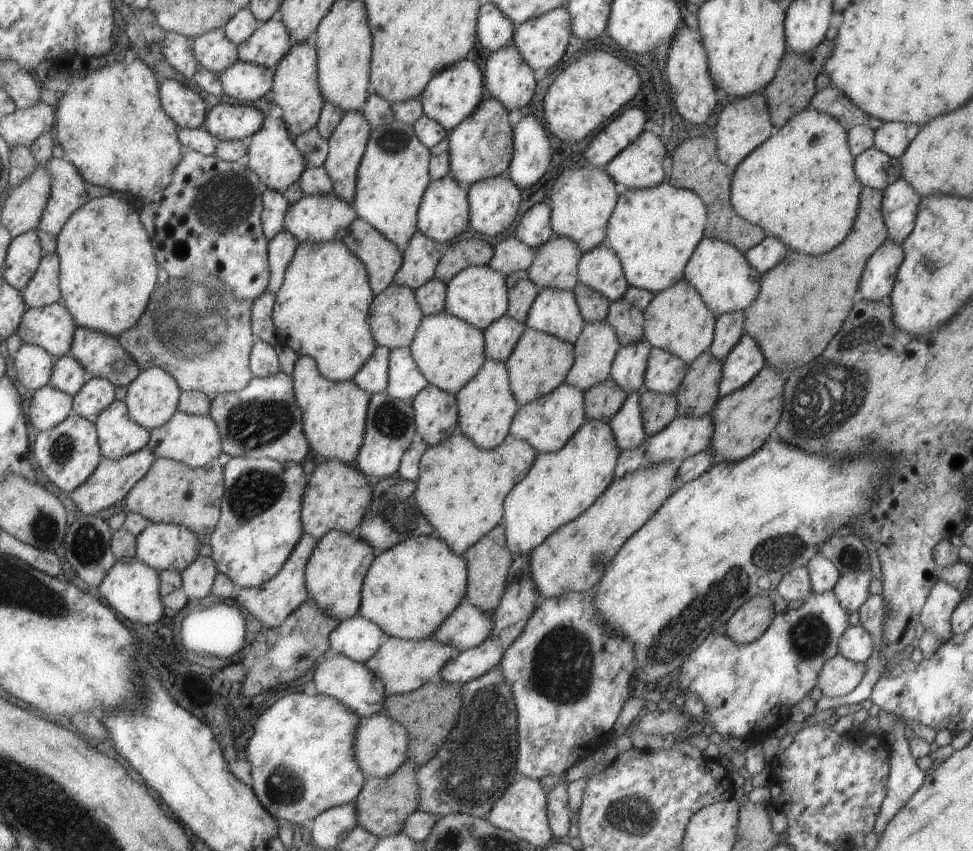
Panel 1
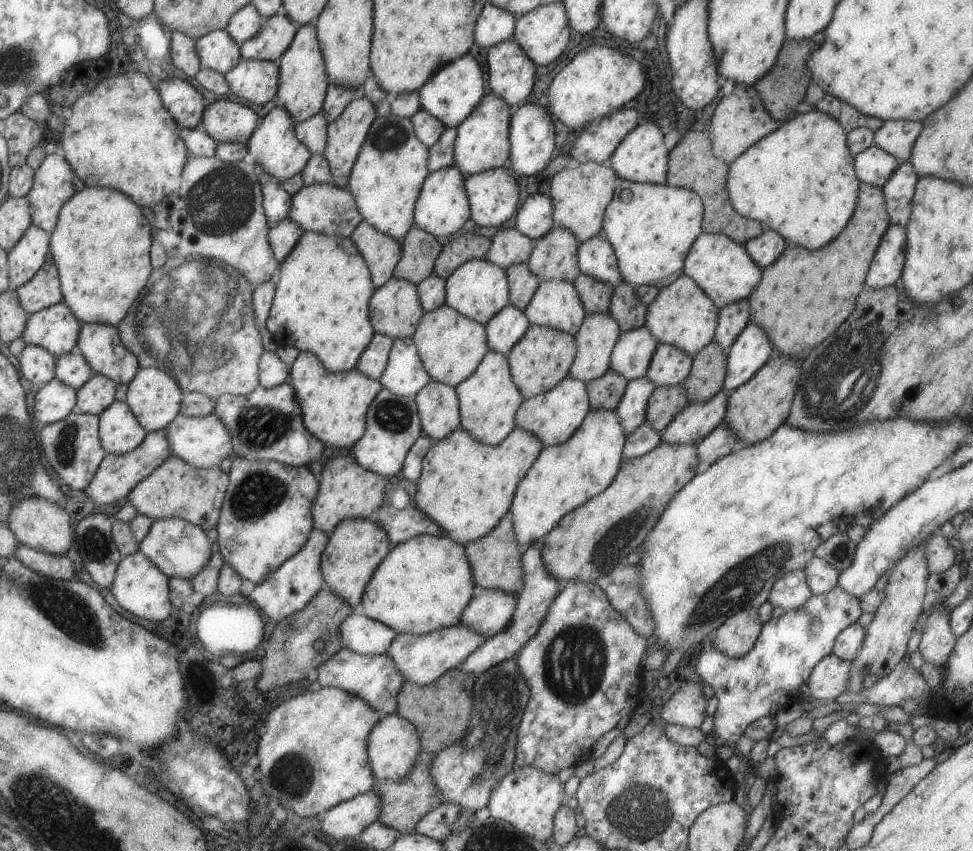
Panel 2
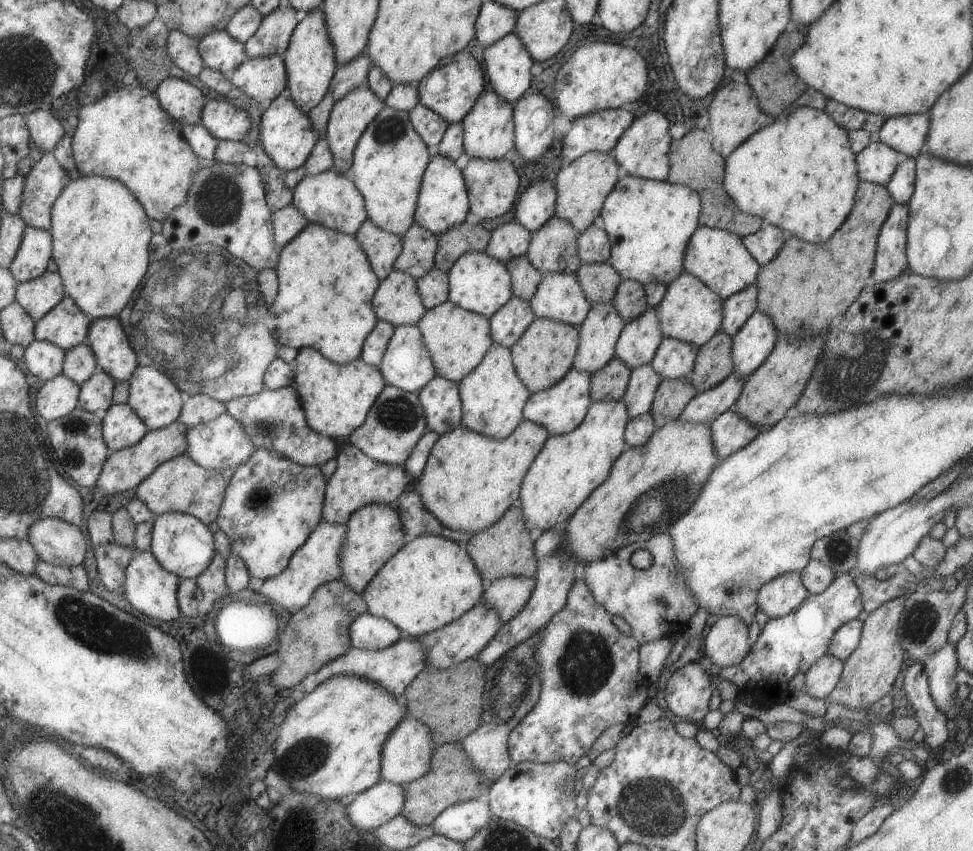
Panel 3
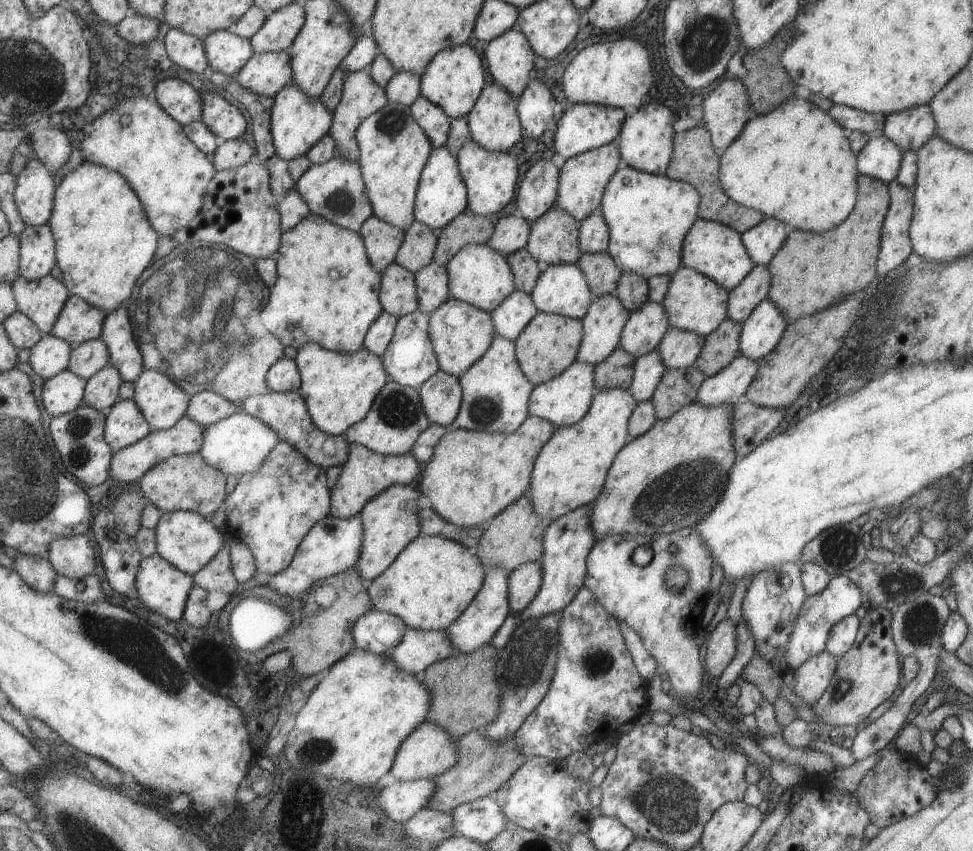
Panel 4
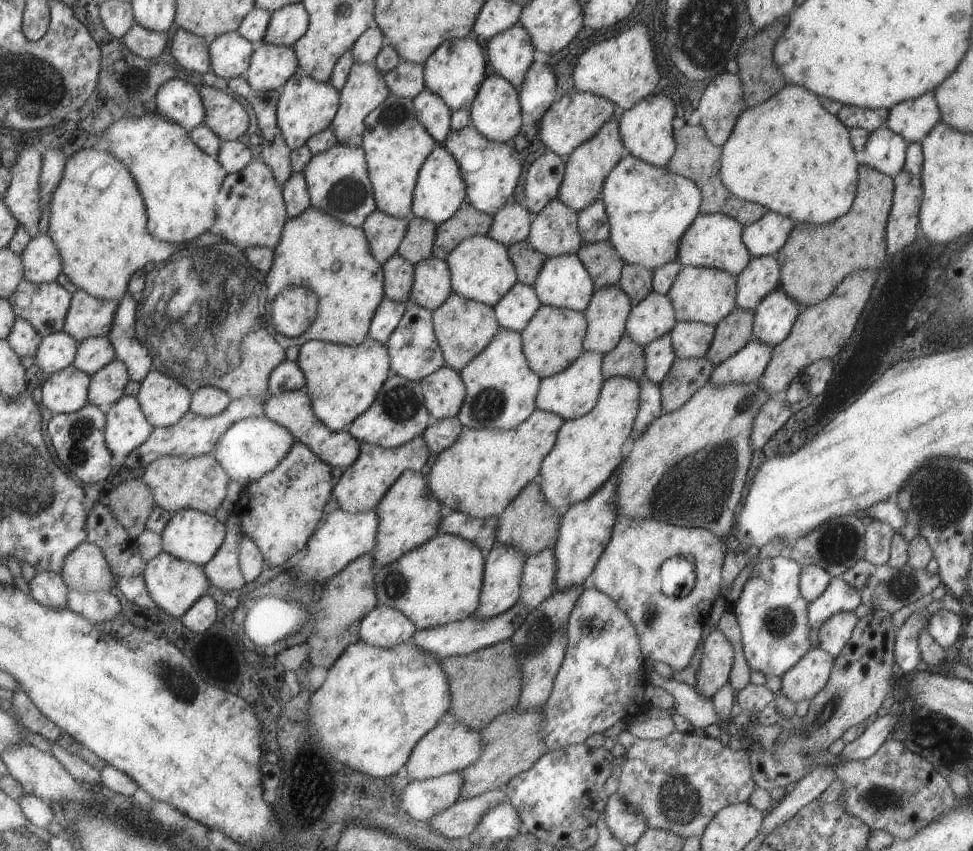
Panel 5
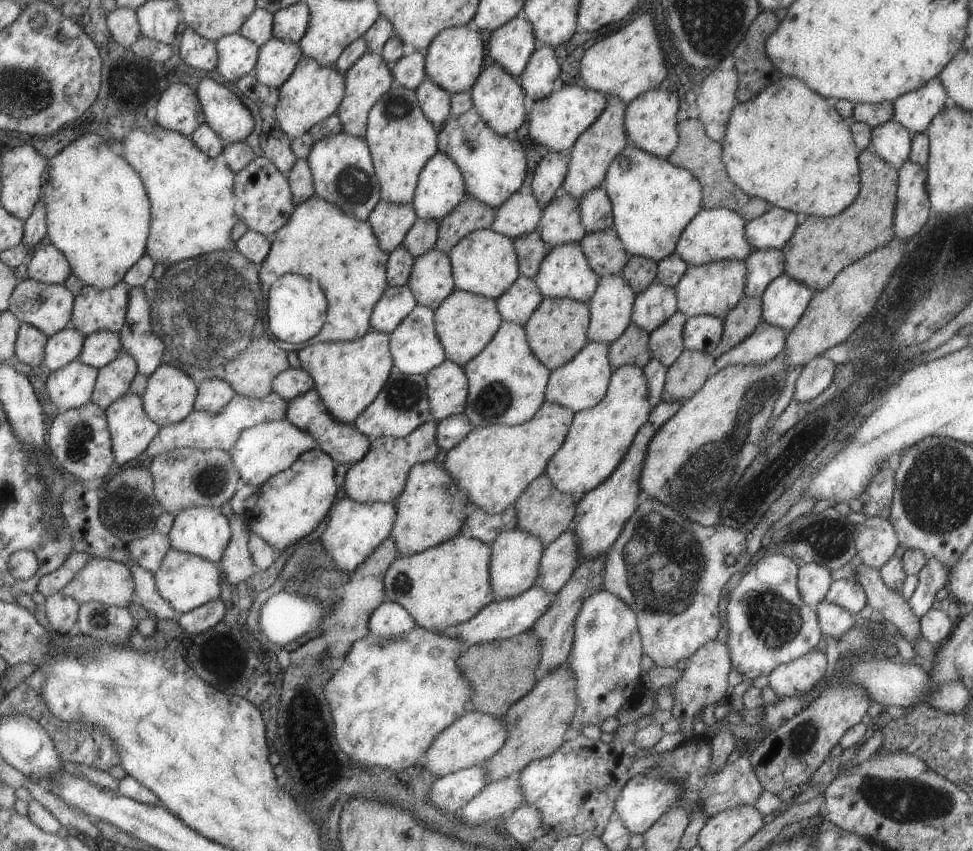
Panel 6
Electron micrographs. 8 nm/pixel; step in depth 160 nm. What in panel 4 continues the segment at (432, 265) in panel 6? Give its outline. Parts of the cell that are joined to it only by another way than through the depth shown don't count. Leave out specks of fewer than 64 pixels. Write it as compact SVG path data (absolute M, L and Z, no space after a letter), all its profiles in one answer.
M431 264L421 268L414 274L415 289L417 290L417 309L428 317L444 301L450 298L448 294L448 276L446 268Z

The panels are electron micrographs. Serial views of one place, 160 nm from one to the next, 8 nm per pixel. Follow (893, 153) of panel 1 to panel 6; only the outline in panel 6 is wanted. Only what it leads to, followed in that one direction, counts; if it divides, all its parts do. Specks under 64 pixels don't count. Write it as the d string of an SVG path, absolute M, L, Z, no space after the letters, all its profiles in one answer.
M935 77L929 79L921 88L906 92L892 101L892 119L904 126L911 134L925 133L931 119L948 103L948 94L945 92L940 80Z

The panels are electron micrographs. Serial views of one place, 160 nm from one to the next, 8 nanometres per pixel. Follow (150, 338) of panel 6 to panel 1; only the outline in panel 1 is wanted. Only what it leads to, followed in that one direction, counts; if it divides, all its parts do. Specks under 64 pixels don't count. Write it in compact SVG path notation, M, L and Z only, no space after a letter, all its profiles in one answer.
M76 328L71 347L66 354L73 356L88 376L107 379L115 387L126 387L140 371L137 363L119 344L118 337L87 328Z

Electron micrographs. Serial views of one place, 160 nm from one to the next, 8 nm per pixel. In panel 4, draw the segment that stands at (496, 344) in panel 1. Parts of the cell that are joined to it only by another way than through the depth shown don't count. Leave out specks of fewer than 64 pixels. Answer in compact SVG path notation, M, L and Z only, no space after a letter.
M514 289L490 313L494 333L514 342L537 312L530 295Z

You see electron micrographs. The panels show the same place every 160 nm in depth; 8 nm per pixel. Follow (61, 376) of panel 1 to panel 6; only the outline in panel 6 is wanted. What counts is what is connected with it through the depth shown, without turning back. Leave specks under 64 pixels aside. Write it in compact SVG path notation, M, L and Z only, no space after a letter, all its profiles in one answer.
M99 330L88 334L83 341L78 359L93 368L101 368L108 362L115 360L122 352L118 333Z

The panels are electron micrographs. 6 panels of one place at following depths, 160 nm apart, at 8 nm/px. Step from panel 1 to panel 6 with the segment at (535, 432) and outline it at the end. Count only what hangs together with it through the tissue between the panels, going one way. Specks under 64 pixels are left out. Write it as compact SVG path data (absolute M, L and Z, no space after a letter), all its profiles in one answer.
M588 341L571 360L550 371L544 400L567 407L573 413L591 408L605 396L612 372L613 368L608 357L608 344Z

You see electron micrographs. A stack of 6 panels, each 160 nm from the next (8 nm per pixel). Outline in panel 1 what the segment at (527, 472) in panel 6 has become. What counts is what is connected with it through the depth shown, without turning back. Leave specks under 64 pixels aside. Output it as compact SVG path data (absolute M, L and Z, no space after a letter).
M463 433L448 436L437 444L427 446L419 461L419 472L414 490L414 501L419 512L434 528L434 535L444 540L456 554L462 555L476 540L485 536L495 525L502 522L502 506L507 493L529 472L535 449L527 442L508 434L499 446L483 450Z

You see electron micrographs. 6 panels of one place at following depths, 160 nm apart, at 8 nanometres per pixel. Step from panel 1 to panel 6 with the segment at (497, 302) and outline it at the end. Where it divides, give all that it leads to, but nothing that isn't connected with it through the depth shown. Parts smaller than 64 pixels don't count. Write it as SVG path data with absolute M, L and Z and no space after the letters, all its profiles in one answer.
M490 228L477 229L463 236L451 248L448 257L452 266L454 288L490 299L501 296L520 275L513 241Z

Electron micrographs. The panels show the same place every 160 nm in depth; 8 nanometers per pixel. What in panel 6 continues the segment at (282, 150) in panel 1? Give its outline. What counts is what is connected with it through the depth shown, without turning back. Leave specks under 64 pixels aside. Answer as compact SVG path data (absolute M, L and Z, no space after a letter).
M302 56L277 90L278 101L274 113L279 128L293 140L307 132L315 123L336 112L344 95L344 75L335 65L322 65Z

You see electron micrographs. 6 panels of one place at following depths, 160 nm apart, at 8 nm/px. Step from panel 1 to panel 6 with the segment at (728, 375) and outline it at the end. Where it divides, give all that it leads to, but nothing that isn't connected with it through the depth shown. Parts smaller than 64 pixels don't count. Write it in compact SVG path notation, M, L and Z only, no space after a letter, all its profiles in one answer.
M783 271L779 276L776 276L768 282L768 285L761 294L763 322L782 328L785 332L789 332L802 317L813 293L814 290L811 287L792 279Z

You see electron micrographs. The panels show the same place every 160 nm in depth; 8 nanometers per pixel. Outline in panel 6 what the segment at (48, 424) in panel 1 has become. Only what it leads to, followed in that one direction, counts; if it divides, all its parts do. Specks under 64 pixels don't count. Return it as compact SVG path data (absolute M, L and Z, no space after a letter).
M78 358L50 371L46 378L46 389L51 402L60 411L88 403L97 373L98 369L83 364Z

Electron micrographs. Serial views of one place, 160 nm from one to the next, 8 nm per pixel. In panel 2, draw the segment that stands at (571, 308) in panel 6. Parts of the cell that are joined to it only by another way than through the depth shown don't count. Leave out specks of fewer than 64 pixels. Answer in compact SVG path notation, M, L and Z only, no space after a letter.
M530 325L520 338L505 354L509 370L519 392L524 399L537 396L551 390L562 378L568 376L568 370L576 355L574 335L539 325Z

